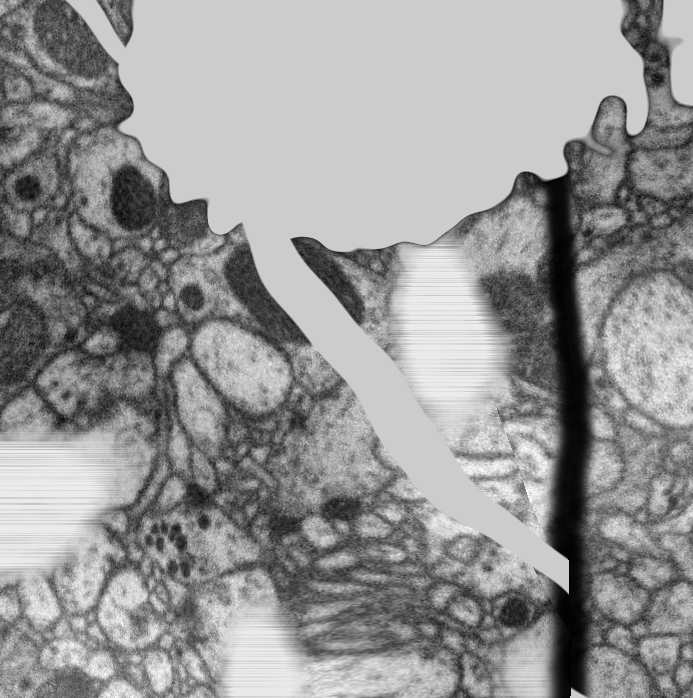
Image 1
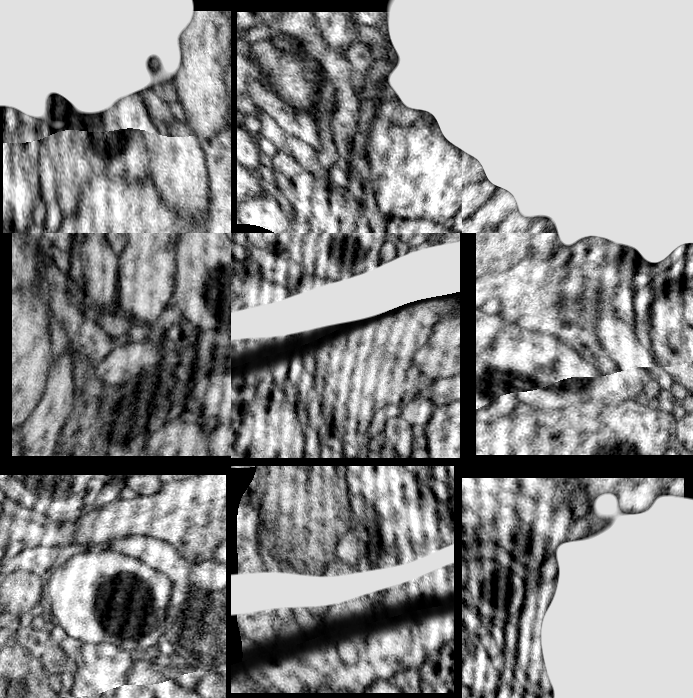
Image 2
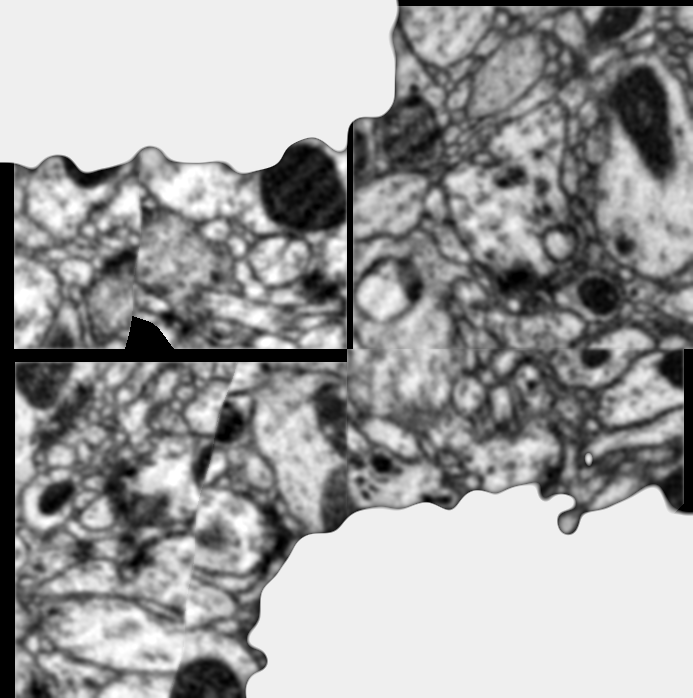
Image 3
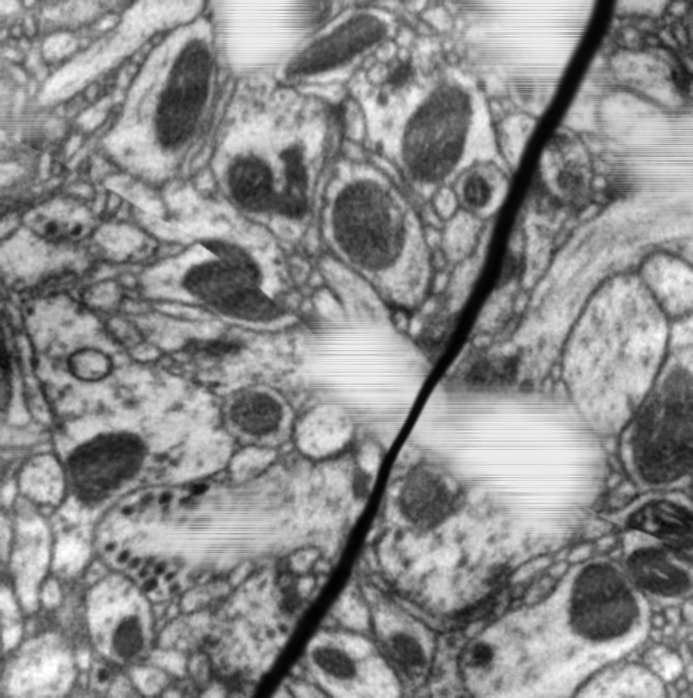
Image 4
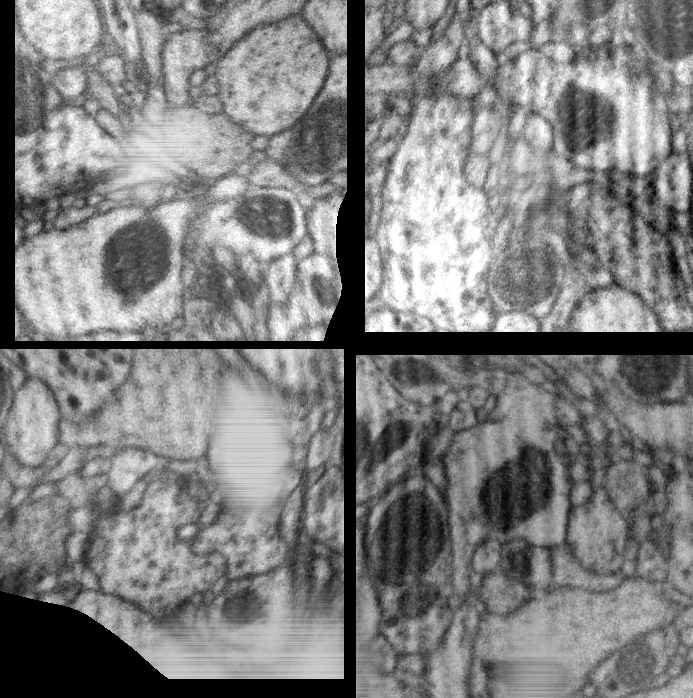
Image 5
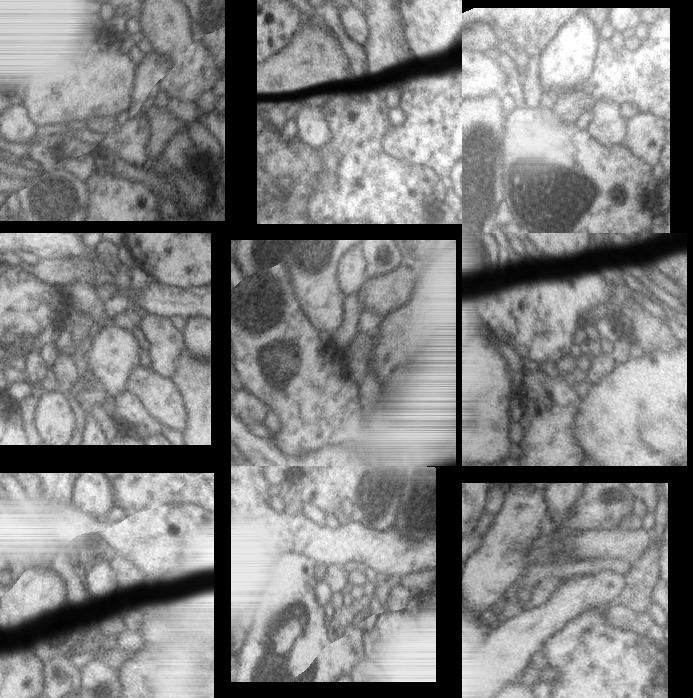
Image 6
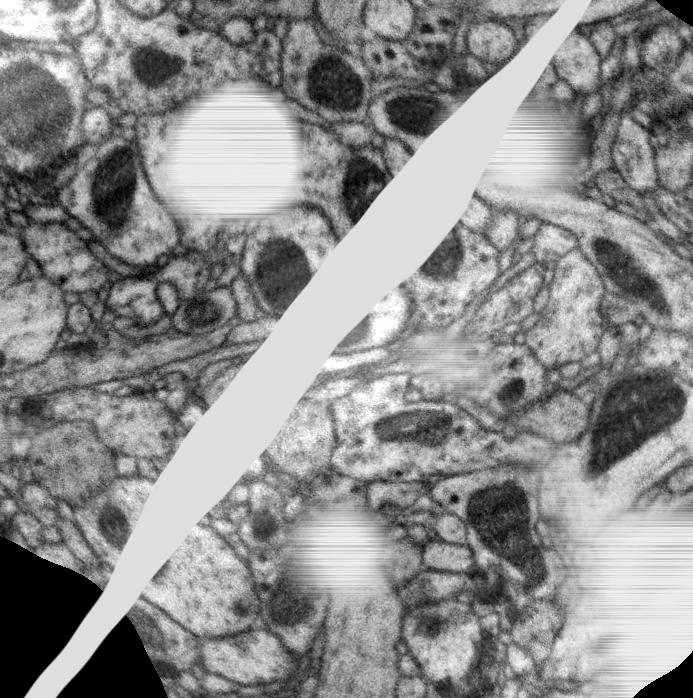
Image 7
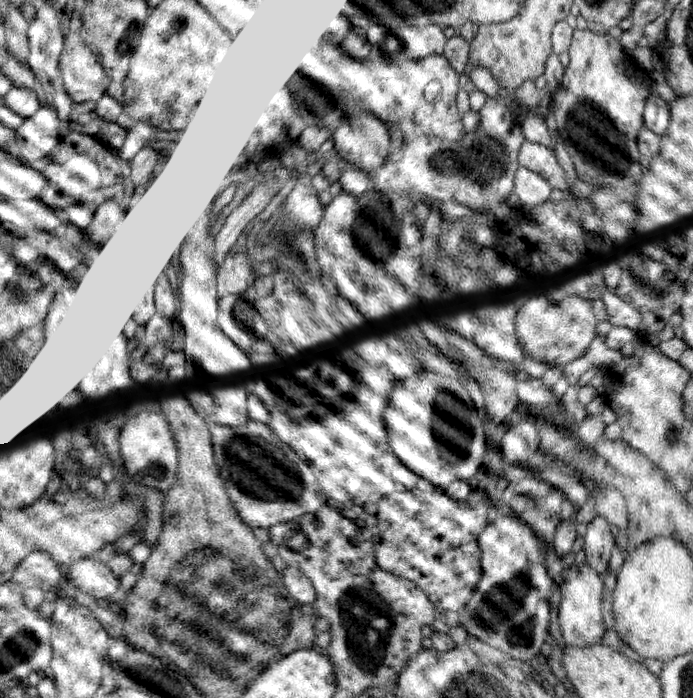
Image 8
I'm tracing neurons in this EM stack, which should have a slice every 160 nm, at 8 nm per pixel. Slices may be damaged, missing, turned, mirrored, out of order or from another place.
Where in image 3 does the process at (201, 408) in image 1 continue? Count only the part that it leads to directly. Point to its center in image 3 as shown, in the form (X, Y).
(404, 442)

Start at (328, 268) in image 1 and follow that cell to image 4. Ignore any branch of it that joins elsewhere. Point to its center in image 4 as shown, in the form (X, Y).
(293, 362)

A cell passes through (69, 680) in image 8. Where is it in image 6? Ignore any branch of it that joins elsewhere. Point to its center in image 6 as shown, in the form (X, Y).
(61, 677)

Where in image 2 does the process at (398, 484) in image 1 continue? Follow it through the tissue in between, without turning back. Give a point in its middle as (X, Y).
(447, 390)

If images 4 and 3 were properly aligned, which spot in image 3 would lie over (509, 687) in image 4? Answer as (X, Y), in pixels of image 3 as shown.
(666, 233)

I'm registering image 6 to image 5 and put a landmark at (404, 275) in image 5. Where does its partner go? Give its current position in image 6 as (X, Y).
(127, 483)

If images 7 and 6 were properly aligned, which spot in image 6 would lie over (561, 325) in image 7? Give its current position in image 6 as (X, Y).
(89, 83)

